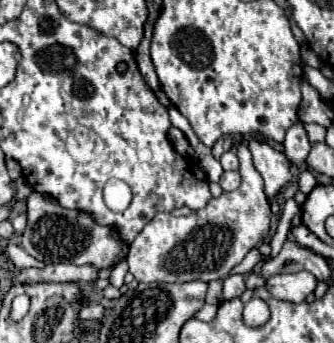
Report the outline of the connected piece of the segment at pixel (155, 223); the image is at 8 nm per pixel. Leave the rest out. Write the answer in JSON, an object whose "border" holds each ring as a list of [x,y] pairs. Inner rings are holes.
{"border":[[[245,145],[239,147],[241,185],[231,193],[211,199],[207,207],[193,211],[189,217],[157,213],[129,245],[127,263],[137,281],[213,281],[227,275],[269,231],[269,201],[263,193],[263,179],[251,161]]]}

